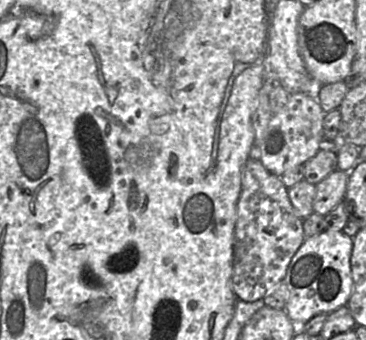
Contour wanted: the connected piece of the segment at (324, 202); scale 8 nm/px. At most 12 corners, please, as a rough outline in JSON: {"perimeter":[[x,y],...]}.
{"perimeter":[[337,169],[316,185],[314,212],[344,202],[348,173]]}

